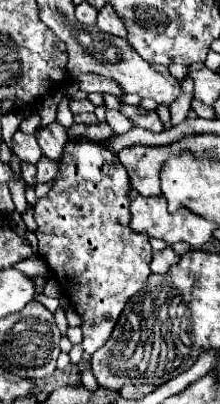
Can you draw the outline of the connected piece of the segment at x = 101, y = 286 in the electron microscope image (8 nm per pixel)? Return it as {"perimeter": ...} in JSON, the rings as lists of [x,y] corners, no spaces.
{"perimeter":[[[80,139],[66,143],[58,181],[34,205],[40,257],[62,283],[64,297],[84,321],[84,357],[78,363],[78,377],[82,377],[94,351],[112,335],[126,301],[144,287],[150,275],[150,241],[128,227],[128,191],[128,173],[118,157],[100,143]]]}

